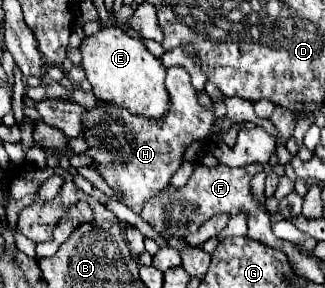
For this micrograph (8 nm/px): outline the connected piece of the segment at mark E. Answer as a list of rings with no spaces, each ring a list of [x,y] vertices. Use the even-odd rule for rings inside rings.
[[[108,26],[84,38],[80,52],[82,68],[98,100],[112,102],[144,118],[162,118],[168,112],[170,96],[164,84],[166,66],[144,46],[142,40],[130,38],[118,26]]]

